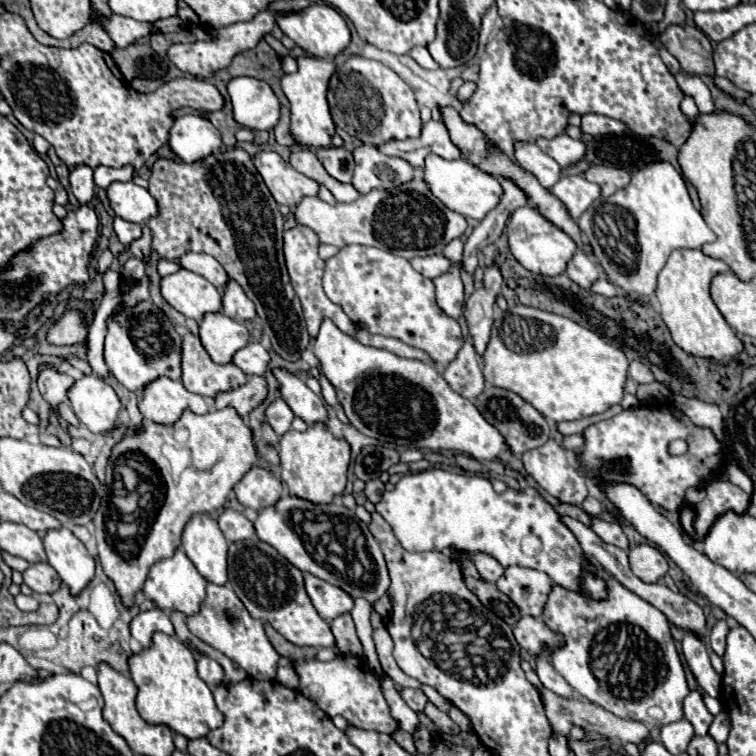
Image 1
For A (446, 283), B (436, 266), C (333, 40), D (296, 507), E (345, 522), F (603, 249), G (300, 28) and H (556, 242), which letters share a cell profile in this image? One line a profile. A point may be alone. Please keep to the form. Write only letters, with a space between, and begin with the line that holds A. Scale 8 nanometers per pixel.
A
B
C G
D E
F
H

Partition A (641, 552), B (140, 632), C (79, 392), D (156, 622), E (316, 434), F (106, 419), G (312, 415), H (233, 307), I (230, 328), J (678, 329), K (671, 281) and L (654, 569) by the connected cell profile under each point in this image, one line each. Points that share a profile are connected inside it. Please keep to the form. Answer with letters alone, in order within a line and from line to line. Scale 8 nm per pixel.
A L
B D
C F
E
G
H
I
J K

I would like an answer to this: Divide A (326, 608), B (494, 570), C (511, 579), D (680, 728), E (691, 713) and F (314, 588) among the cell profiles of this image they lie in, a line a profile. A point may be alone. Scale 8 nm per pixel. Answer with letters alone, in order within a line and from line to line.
A F
B
C
D
E

